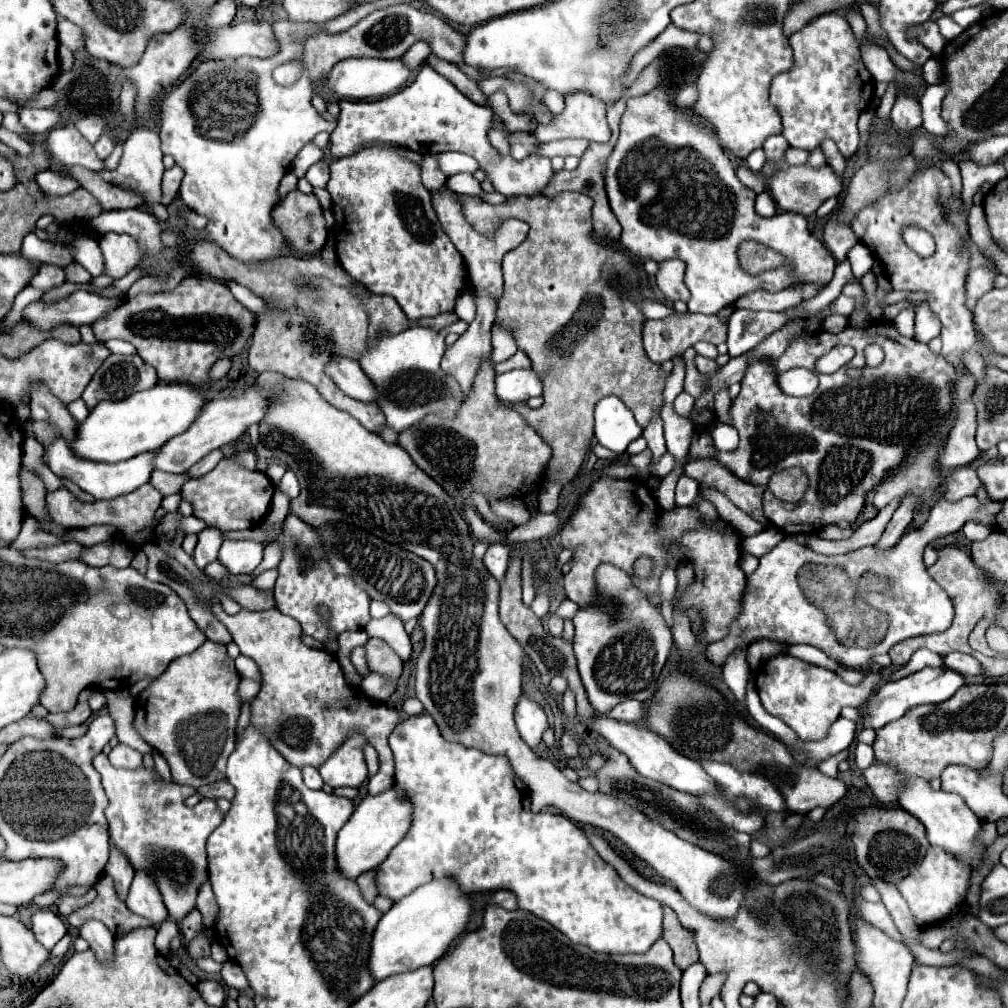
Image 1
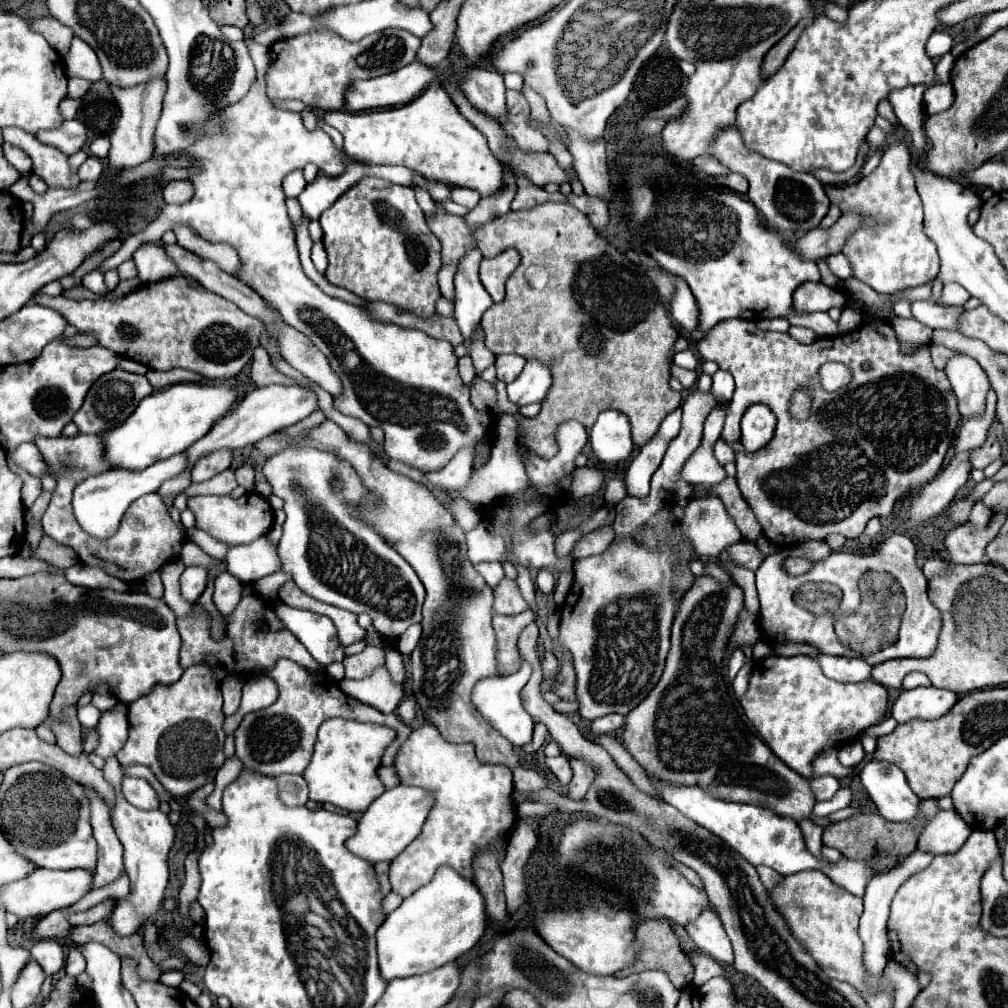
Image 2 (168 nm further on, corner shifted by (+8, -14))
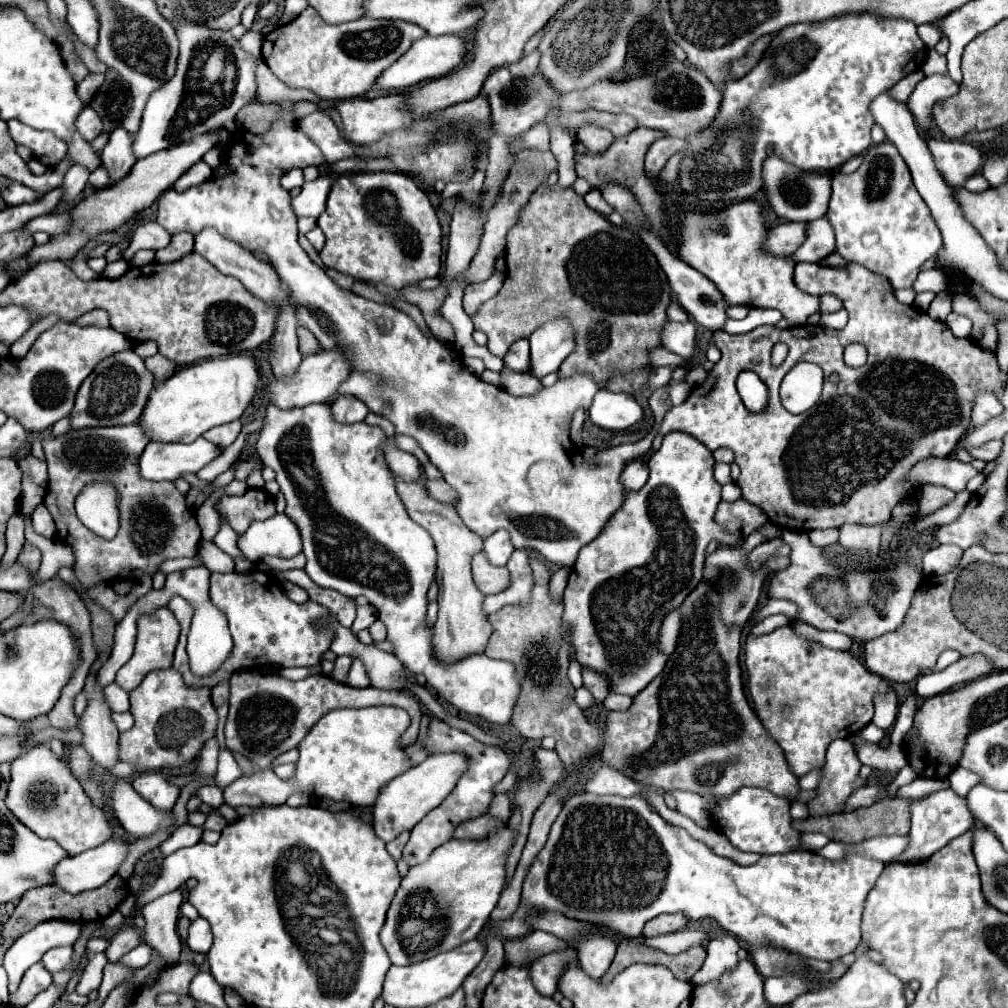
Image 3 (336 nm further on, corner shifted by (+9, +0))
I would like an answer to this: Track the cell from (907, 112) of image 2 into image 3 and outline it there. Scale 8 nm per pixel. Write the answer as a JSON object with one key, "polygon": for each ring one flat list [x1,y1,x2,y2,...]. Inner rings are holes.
{"polygon":[[927,140,935,164,949,186,961,188,967,178,977,174,983,166,983,154,977,146,953,140]]}

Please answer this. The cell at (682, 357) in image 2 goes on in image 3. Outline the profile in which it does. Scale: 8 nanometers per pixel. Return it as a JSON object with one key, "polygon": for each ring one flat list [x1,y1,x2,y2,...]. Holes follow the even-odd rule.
{"polygon":[[667,322,663,328,663,346,675,354,679,354,681,358,689,360,693,354,693,346,695,346,695,324,693,322]]}

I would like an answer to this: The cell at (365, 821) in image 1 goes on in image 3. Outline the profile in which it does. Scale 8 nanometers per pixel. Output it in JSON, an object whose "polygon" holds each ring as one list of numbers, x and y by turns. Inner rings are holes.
{"polygon":[[435,754,425,758,419,766,413,766,405,774,393,778,385,784,377,796,377,802,371,810,373,830,383,842,395,840,401,832,413,830,413,826,433,808,437,808,447,794,455,788,455,782,465,772,465,756,463,754]]}

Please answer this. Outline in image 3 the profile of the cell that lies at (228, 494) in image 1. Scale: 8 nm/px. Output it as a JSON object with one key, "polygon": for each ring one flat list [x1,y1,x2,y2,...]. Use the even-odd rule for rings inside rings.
{"polygon":[[249,488,241,496,221,496,215,508,237,534,243,534,253,520,267,520,275,514,275,500,265,490]]}

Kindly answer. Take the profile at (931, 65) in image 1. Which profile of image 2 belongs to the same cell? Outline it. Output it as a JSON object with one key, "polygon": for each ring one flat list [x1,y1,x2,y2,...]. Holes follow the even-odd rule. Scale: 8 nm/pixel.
{"polygon":[[934,84,924,92,924,110,928,116,936,112,944,112,954,104,954,88,952,84]]}

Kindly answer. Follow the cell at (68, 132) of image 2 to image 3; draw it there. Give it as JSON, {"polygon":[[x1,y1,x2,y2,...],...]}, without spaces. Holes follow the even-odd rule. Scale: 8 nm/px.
{"polygon":[[85,106,85,108,79,112,77,120,75,120,75,128,77,128,77,132,79,132,87,142,91,142,93,138,97,138,97,136,101,134,103,124,101,124,99,114,97,114,93,108]]}

